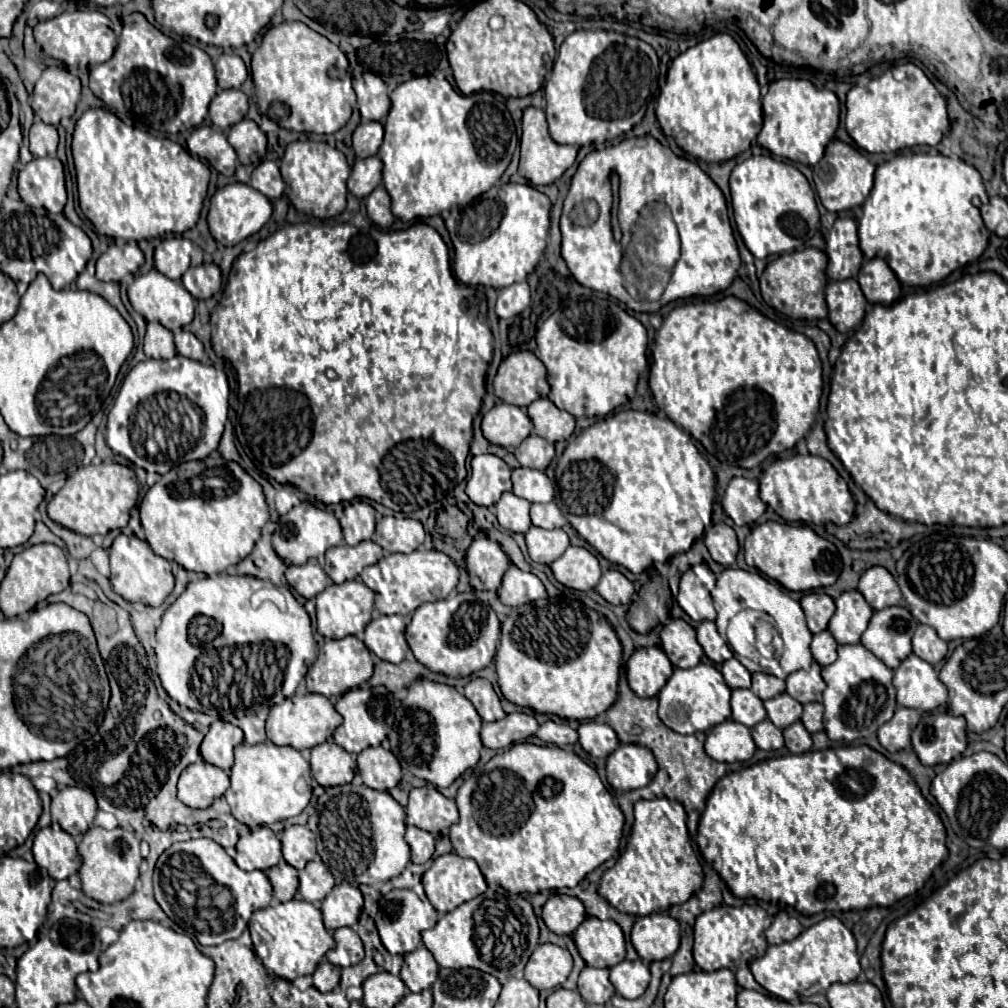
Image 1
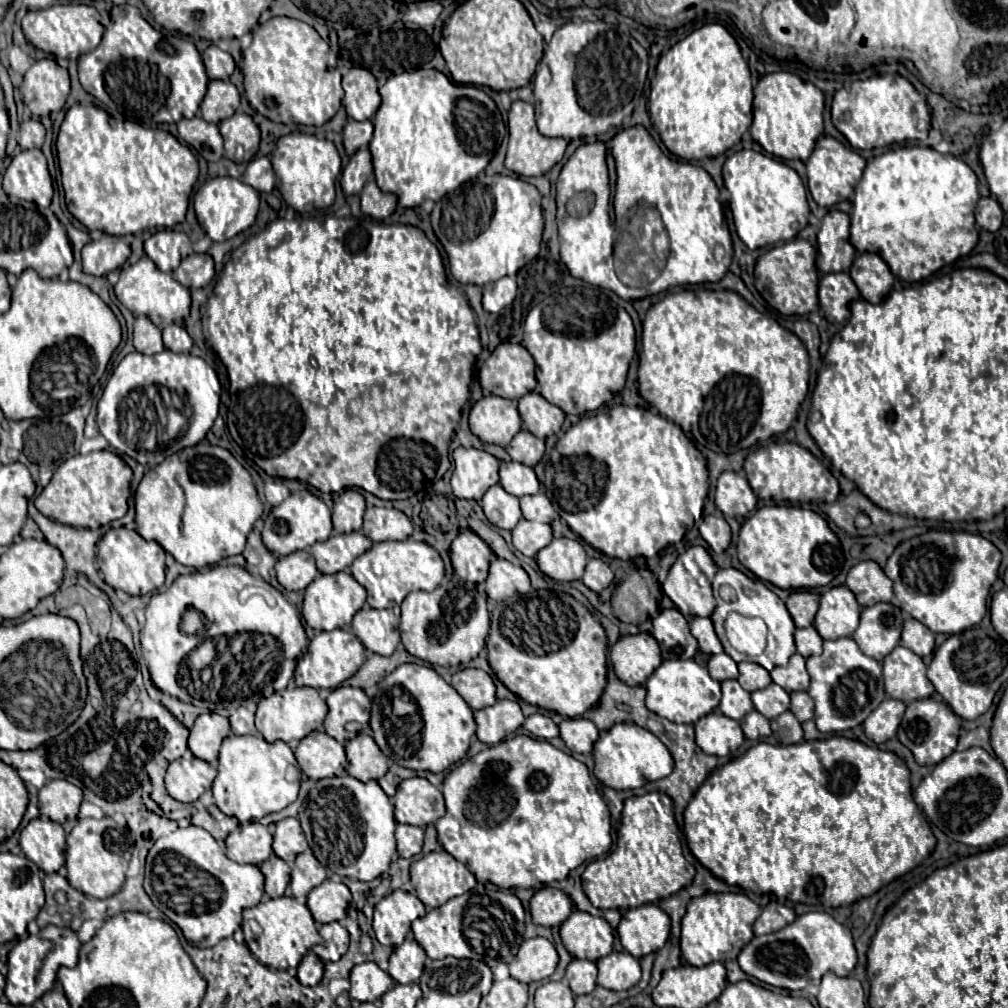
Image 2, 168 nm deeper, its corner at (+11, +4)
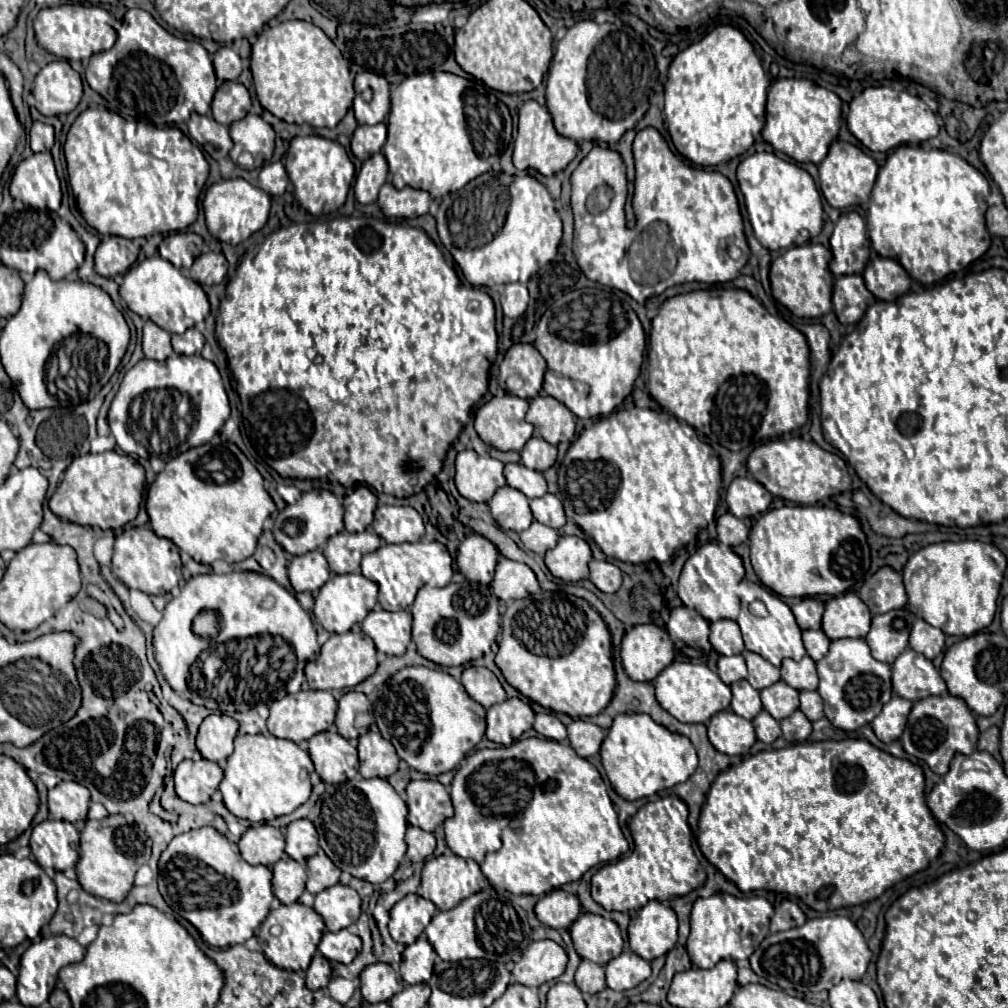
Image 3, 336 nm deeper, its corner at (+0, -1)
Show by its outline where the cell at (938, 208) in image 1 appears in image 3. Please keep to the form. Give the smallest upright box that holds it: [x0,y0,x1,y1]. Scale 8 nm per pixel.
[867,145,991,285]

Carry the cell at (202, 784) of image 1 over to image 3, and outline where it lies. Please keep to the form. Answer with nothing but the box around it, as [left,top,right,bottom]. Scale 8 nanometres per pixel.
[174,759,223,805]

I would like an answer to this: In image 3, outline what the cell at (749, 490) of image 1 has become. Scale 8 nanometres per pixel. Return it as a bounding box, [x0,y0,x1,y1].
[725,476,773,519]

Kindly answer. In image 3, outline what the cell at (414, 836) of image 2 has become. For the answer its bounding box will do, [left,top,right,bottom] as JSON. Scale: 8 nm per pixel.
[405,825,435,863]

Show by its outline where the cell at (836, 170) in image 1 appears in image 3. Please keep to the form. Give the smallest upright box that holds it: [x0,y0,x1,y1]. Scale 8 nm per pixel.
[819,141,879,209]

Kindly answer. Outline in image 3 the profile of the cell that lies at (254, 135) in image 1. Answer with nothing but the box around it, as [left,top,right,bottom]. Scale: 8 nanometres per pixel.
[229,115,275,167]

